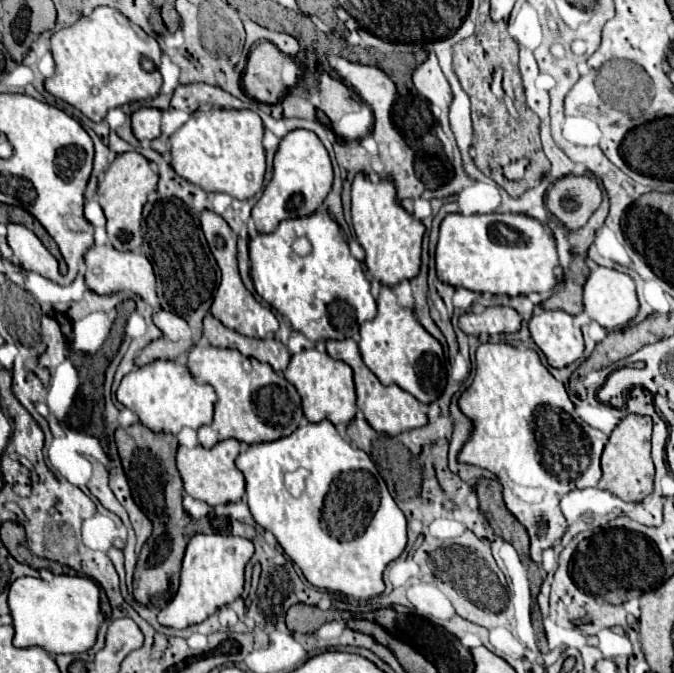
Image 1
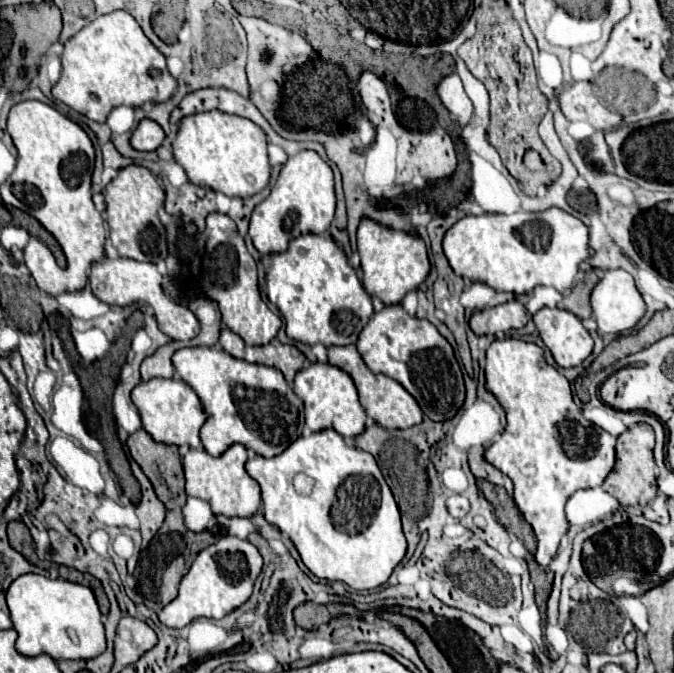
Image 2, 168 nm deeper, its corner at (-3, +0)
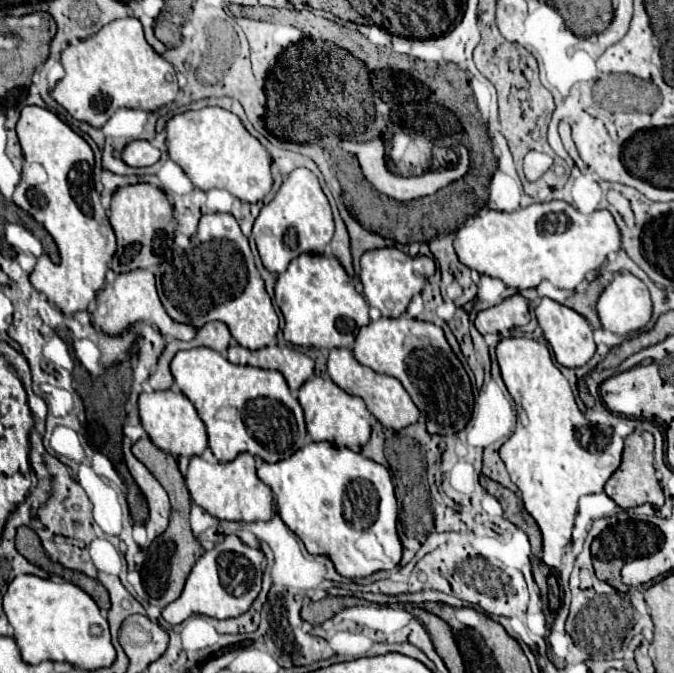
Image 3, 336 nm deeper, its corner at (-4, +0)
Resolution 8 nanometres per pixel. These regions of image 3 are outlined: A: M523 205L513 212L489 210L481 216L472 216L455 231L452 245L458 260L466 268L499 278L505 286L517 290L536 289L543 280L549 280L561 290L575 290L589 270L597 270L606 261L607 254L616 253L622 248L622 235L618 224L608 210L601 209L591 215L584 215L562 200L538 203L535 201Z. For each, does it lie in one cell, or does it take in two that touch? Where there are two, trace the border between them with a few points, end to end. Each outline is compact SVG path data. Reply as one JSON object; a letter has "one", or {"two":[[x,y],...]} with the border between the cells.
{"A":"one"}

